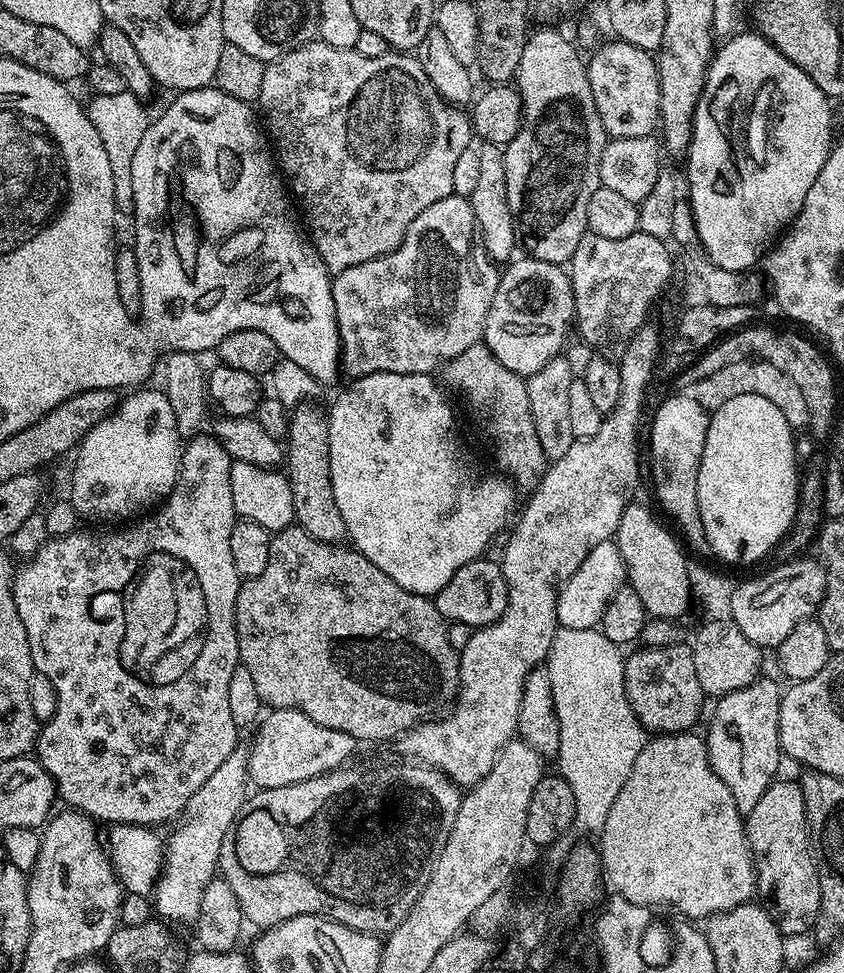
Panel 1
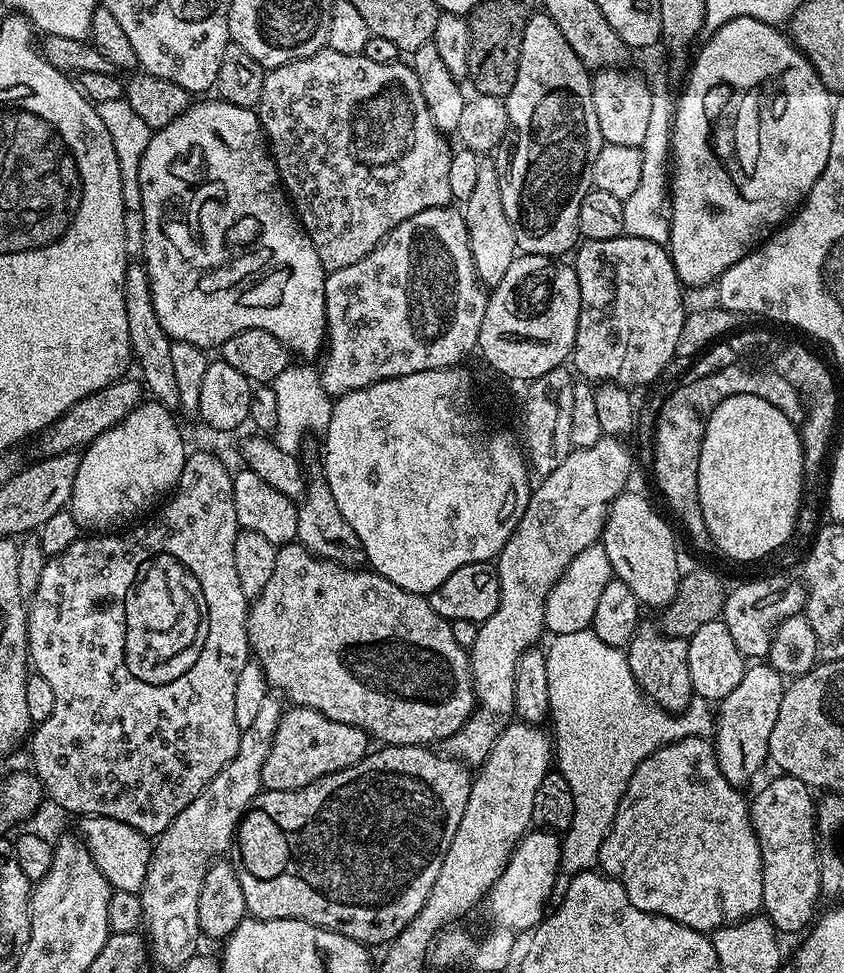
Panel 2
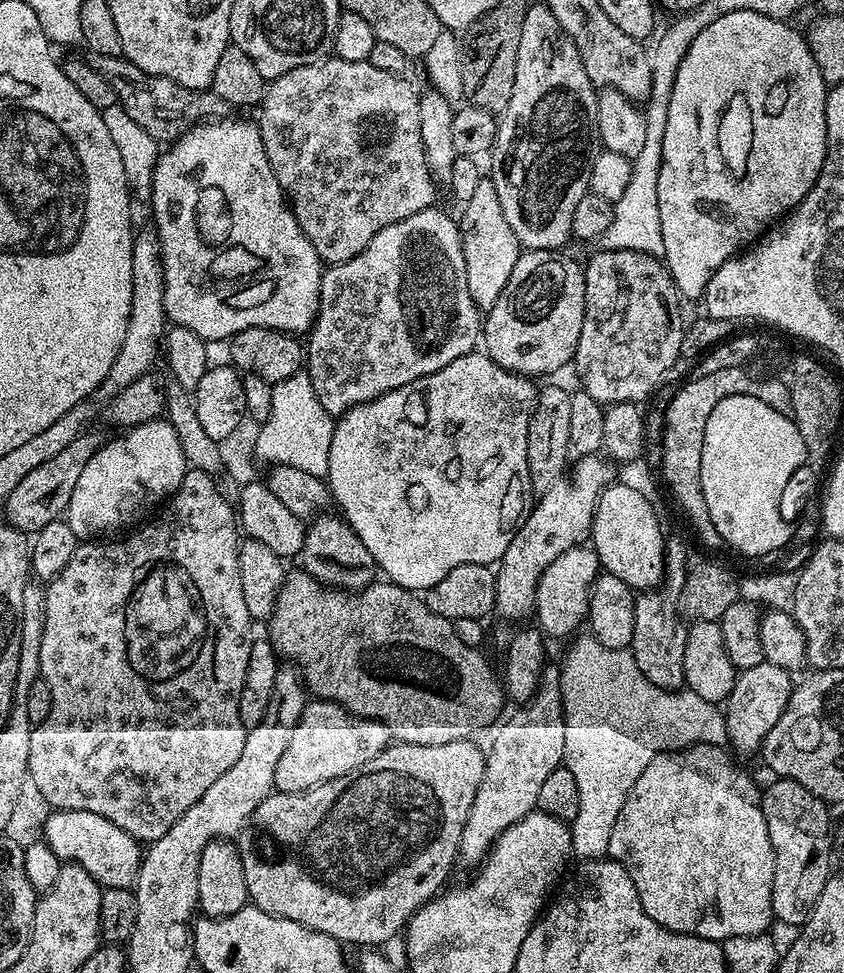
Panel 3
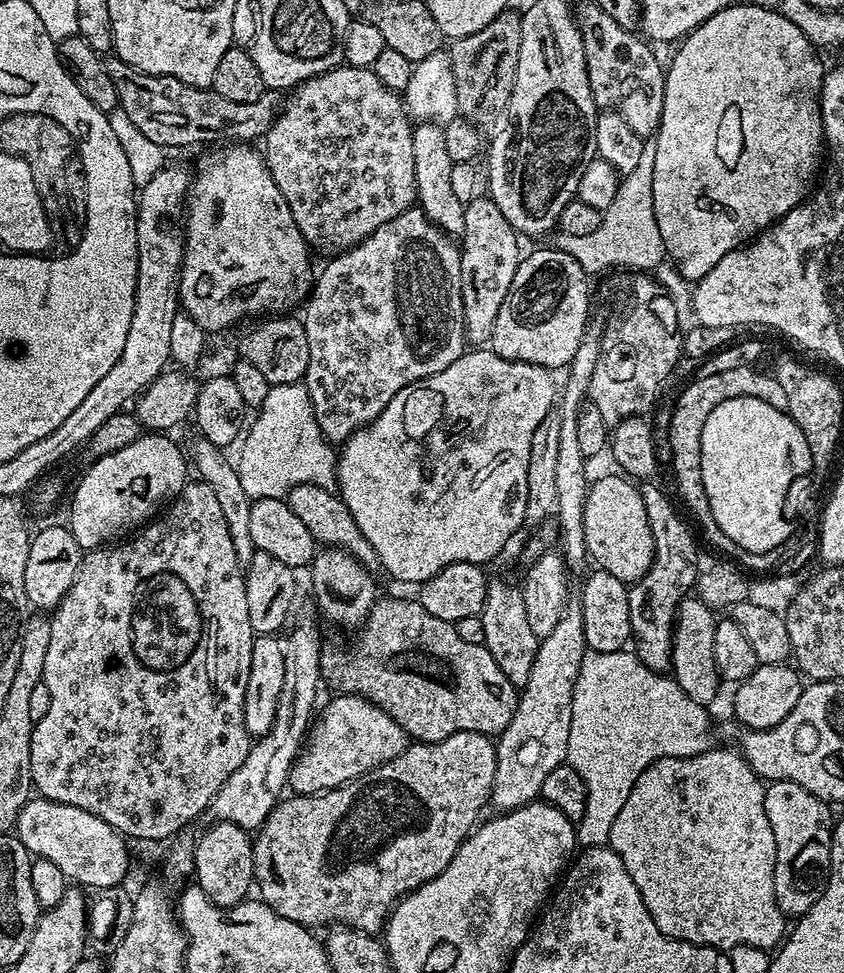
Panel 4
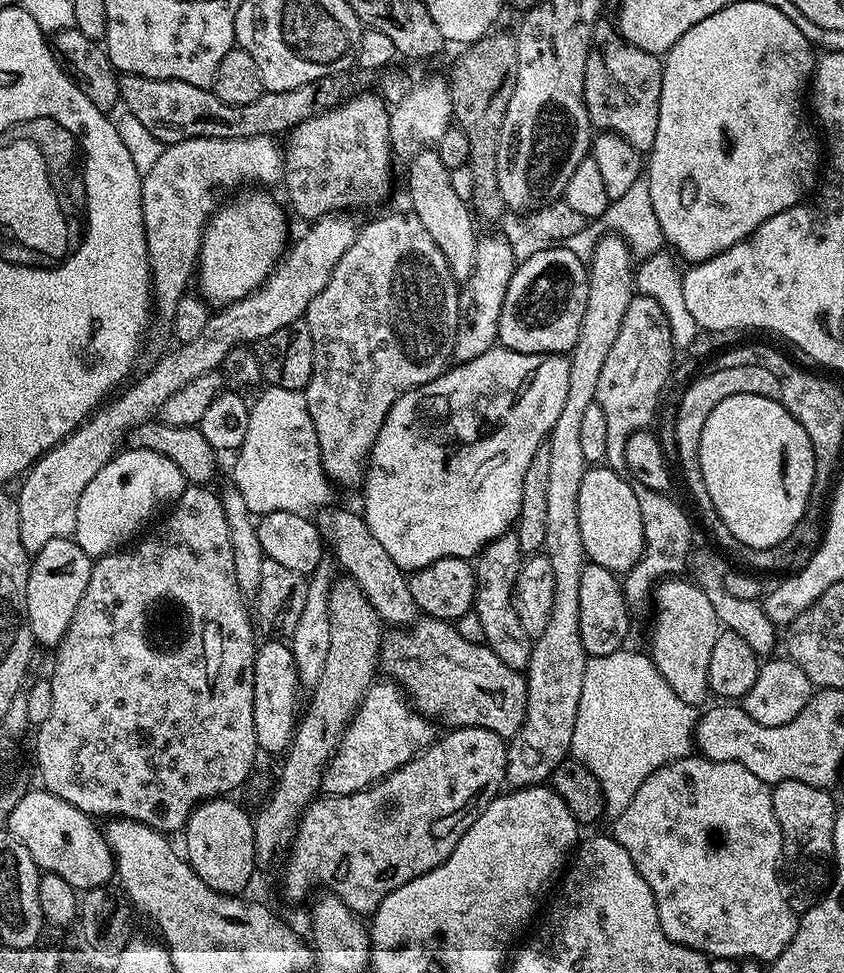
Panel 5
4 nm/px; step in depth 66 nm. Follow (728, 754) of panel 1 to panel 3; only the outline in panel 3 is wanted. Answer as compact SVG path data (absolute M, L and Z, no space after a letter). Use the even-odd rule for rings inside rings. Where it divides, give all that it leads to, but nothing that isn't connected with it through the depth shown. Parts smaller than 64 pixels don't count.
M767 662L743 669L737 675L734 690L728 696L723 709L724 721L728 727L728 744L733 753L741 752L748 756L751 752L759 753L763 749L766 734L774 730L778 718L782 718L790 702L793 687L793 673Z

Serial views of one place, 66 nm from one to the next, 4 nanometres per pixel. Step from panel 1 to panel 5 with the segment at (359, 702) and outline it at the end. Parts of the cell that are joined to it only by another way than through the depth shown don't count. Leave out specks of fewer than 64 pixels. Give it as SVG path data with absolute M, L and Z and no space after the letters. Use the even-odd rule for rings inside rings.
M424 616L399 630L389 632L392 633L389 636L387 633L383 641L379 663L423 715L437 721L440 719L442 723L448 724L444 726L449 729L481 728L505 738L515 736L526 718L528 705L528 681L521 669L506 666L506 662L502 662L502 658L498 658L498 654L494 654L487 643L466 642L466 638L458 634L455 623L436 620L432 616Z

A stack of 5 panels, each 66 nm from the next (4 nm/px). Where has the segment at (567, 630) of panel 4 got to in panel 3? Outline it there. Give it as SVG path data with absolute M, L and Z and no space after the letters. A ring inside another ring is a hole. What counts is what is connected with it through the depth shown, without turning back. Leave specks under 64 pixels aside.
M545 667L540 673L536 697L517 708L520 709L508 721L505 719L495 729L492 745L487 745L482 786L478 786L478 794L474 794L474 806L470 806L460 839L458 860L461 865L479 865L497 838L536 808L542 782L546 782L550 770L561 767L564 759L566 722L559 667Z

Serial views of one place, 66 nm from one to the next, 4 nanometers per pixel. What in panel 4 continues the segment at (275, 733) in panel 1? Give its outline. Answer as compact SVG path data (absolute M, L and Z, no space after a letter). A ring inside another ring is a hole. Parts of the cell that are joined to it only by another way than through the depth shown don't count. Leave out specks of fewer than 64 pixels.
M336 694L336 697L319 709L310 735L288 773L288 784L293 793L315 796L319 793L349 784L370 770L398 758L410 743L408 733L377 704L360 696Z

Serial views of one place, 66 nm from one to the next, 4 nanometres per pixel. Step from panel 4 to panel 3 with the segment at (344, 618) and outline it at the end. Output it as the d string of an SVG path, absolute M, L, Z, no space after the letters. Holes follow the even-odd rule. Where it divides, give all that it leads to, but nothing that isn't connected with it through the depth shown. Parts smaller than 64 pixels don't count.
M321 514L307 525L302 553L303 571L309 572L317 582L333 590L345 593L360 592L377 579L378 569L370 550L362 546L362 538L352 529L348 521L339 515Z

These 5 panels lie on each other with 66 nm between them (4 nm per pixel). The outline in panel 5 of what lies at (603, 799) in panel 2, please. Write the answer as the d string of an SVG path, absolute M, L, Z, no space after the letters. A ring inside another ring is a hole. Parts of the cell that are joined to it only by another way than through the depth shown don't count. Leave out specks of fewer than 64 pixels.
M621 650L605 656L593 656L586 666L586 678L582 678L582 698L578 698L578 718L574 718L571 755L582 762L598 778L604 791L604 816L621 816L630 806L638 786L646 782L654 770L689 755L694 748L698 712L693 705L682 702L674 690L658 674L651 655L644 652Z

